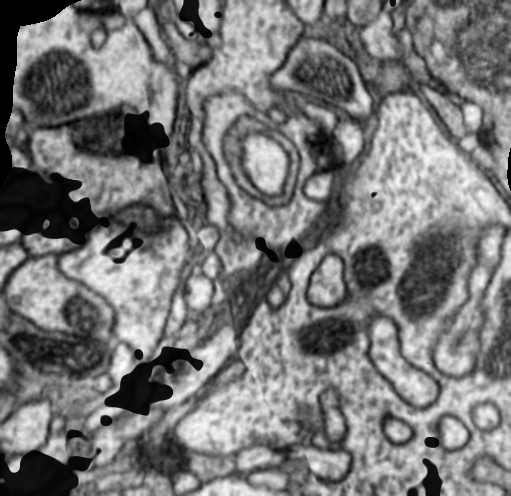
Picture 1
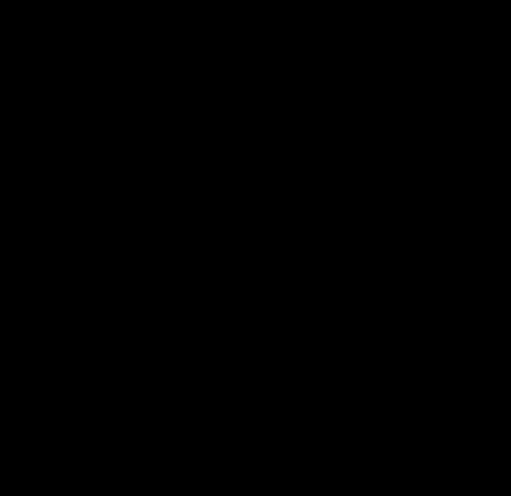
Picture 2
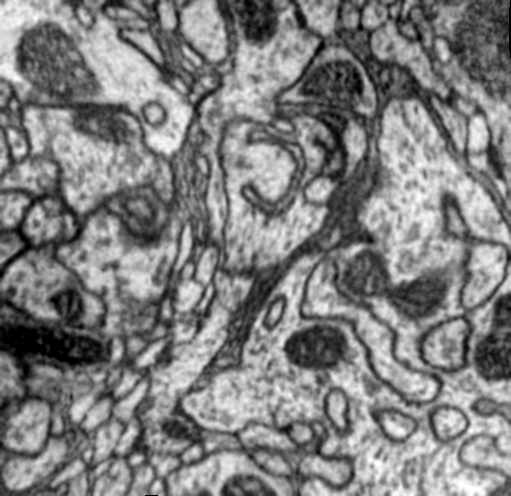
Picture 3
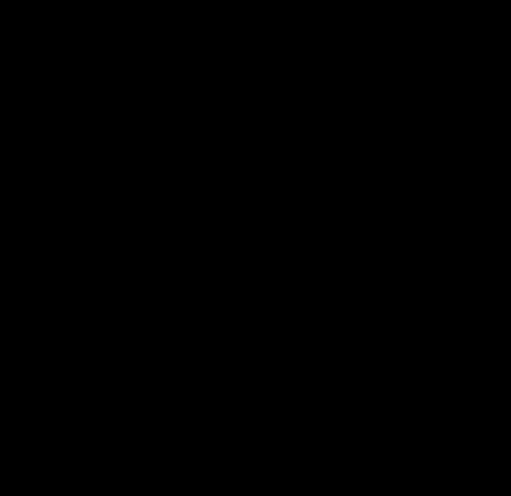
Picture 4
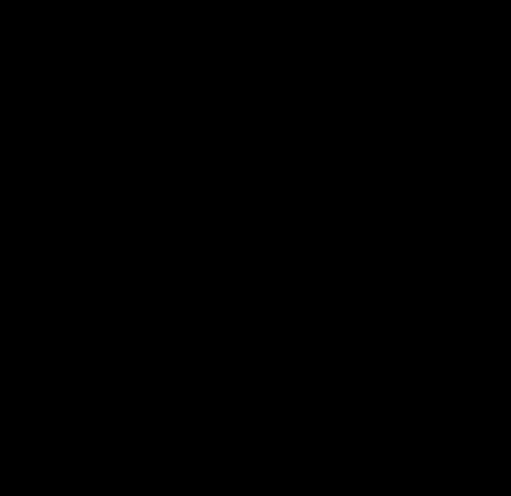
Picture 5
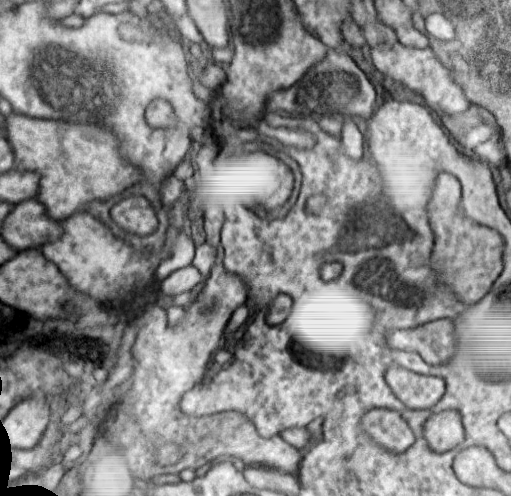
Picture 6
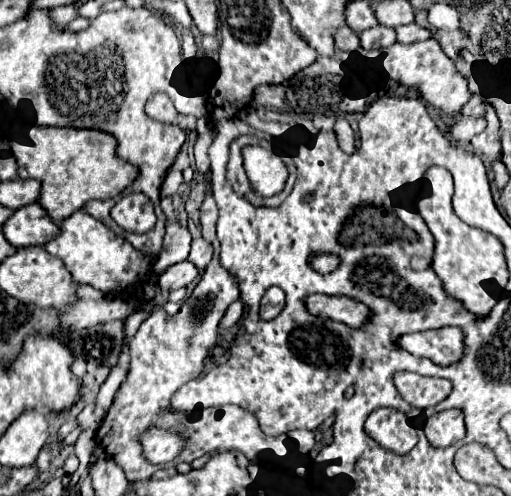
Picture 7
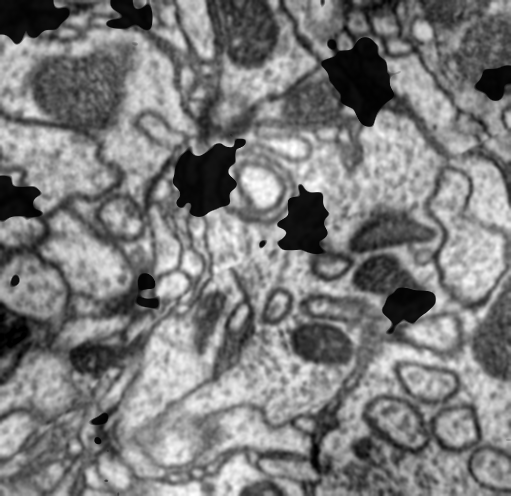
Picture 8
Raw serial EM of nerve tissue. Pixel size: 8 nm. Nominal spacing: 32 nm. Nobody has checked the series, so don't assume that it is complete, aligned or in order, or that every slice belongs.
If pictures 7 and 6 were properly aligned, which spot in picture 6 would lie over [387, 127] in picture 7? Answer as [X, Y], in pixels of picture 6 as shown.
[393, 131]

